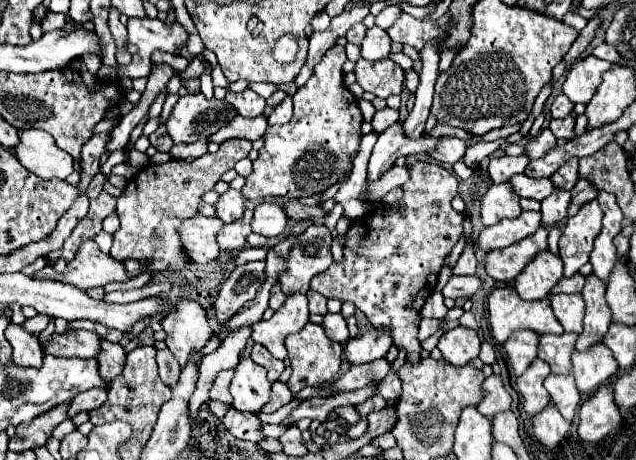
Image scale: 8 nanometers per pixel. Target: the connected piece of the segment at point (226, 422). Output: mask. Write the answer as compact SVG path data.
M233 406L227 410L225 418L221 420L221 424L235 436L235 438L241 438L241 440L251 440L251 442L257 442L263 438L259 426L259 418L255 414L243 414L243 412L237 412Z

